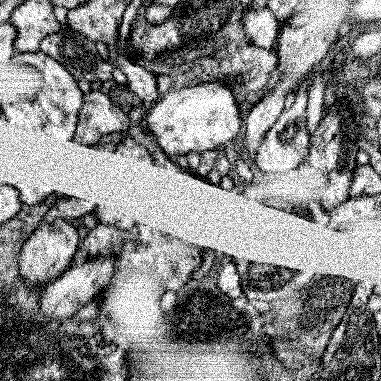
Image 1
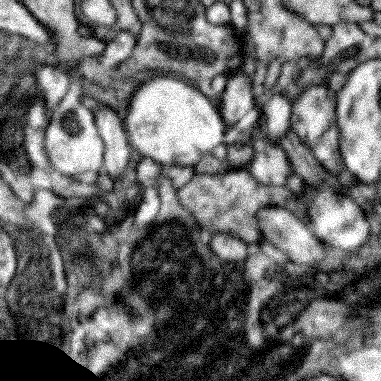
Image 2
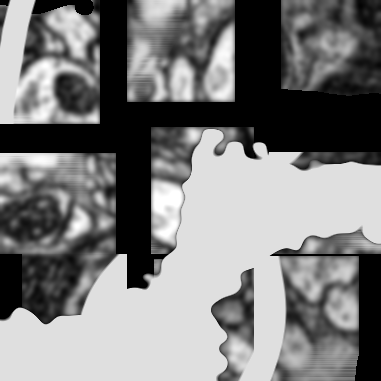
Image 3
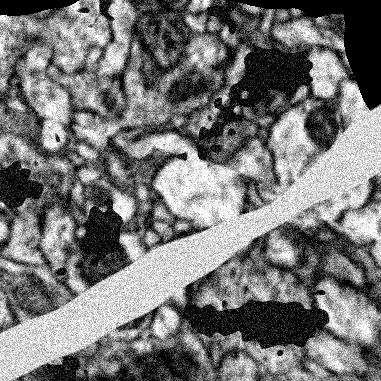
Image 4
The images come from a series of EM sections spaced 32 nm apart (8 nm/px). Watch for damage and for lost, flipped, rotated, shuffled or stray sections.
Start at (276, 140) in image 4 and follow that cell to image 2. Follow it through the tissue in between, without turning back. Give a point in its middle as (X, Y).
(376, 115)

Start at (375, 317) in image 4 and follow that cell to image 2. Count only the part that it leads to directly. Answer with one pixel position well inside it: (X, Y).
(341, 225)

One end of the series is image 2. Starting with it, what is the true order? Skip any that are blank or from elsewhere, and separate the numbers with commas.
2, 3, 1, 4

